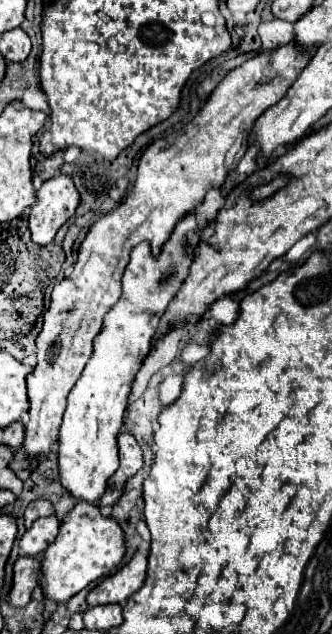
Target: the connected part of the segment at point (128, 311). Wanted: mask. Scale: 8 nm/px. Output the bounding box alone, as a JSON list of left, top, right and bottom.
[58,213,196,505]

